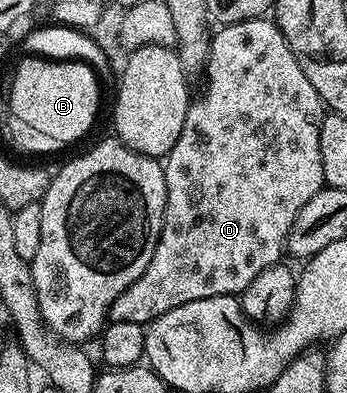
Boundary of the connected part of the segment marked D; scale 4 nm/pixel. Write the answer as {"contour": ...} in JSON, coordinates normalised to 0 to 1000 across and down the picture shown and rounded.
{"contour":[[[775,43],[703,48],[686,59],[651,59],[611,81],[602,102],[602,140],[585,163],[591,191],[591,234],[559,249],[545,267],[545,285],[527,308],[527,338],[516,338],[516,359],[473,397],[476,468],[481,471],[481,511],[476,550],[464,575],[464,601],[447,623],[447,644],[424,674],[424,684],[386,715],[314,781],[311,809],[323,817],[389,817],[427,827],[470,796],[504,786],[516,776],[539,776],[539,766],[573,766],[585,756],[631,756],[634,751],[692,753],[697,740],[758,695],[758,684],[801,677],[813,667],[810,646],[827,639],[833,595],[850,573],[850,552],[939,473],[931,450],[931,389],[919,379],[919,338],[942,290],[937,260],[908,237],[908,216],[885,206],[885,186],[873,186],[873,165],[856,153],[856,137],[839,125],[827,94],[807,69]]]}

